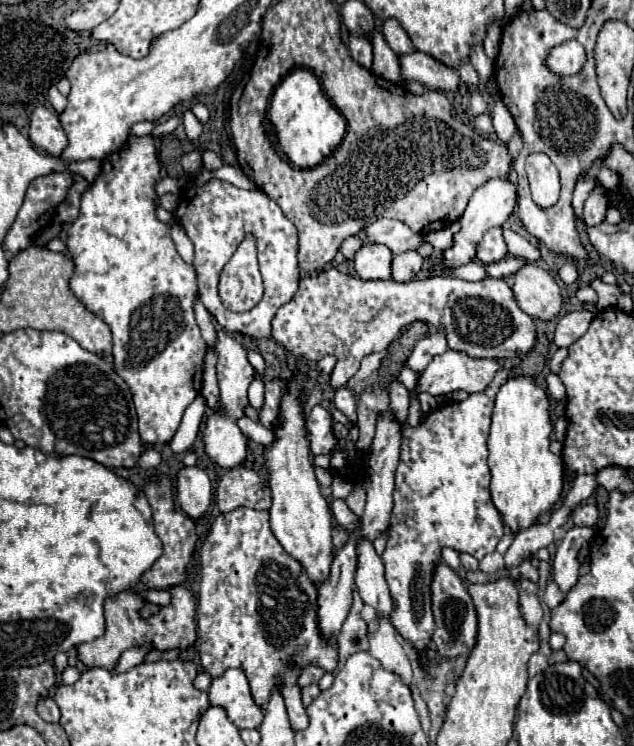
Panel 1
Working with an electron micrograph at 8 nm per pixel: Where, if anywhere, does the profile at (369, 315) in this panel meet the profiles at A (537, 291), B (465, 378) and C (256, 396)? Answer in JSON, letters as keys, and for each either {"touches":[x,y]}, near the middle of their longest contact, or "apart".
{"A":{"touches":[517,303]},"B":{"touches":[474,357]},"C":"apart"}

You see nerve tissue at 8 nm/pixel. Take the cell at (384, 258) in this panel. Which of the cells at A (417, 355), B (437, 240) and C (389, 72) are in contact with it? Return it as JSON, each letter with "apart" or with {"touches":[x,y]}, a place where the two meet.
{"A":"apart","B":"apart","C":"apart"}

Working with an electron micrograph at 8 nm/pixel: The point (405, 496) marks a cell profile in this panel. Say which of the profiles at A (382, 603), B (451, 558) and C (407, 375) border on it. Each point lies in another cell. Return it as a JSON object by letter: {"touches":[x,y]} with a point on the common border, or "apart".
{"A":{"touches":[387,585]},"B":{"touches":[447,546]},"C":{"touches":[402,385]}}

